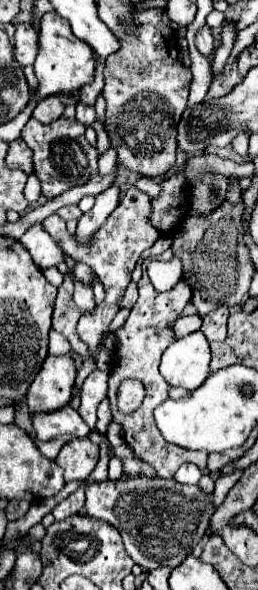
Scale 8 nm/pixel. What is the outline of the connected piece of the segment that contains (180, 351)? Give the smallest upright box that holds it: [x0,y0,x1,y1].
[160,332,210,390]

